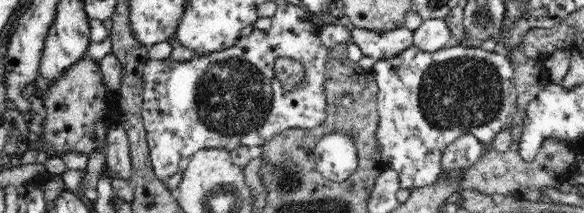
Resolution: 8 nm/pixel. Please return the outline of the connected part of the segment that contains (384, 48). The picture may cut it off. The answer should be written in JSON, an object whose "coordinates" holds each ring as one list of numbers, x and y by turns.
{"coordinates":[[355,27,350,35,351,42,358,45,364,58,372,58,375,61,393,57,413,45,413,32,404,27,382,33]]}

